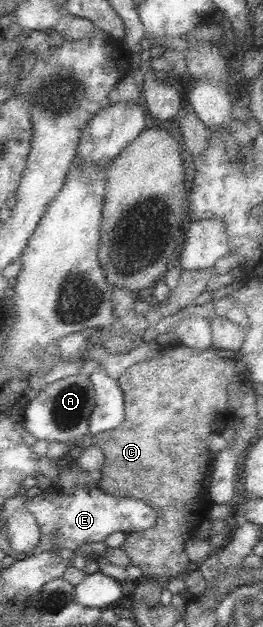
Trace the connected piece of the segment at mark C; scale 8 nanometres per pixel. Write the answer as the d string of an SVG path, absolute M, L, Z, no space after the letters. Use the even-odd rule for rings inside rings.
M178 344L172 347L161 347L160 353L152 359L146 359L146 361L138 361L125 369L120 377L119 386L122 388L124 401L125 401L125 417L124 421L120 423L118 427L114 427L110 431L104 431L102 434L94 435L92 437L93 445L98 447L104 452L104 468L101 470L101 479L97 484L97 488L101 491L107 492L109 495L122 496L132 499L140 499L145 503L148 503L157 514L156 524L152 528L146 531L136 531L136 533L126 533L126 541L121 546L122 550L126 553L126 556L131 560L131 565L140 567L142 573L146 575L154 575L154 577L181 577L185 576L192 567L188 555L184 550L184 543L187 539L191 539L195 534L198 525L202 523L202 520L209 519L206 515L209 515L210 509L213 507L213 503L210 498L210 467L212 467L212 457L208 453L208 443L206 443L206 437L210 433L218 433L222 427L233 422L234 415L228 413L229 401L228 392L237 386L240 382L247 381L244 375L240 374L240 371L247 367L247 357L243 354L241 349L238 351L226 351L224 349L192 349L185 345Z

